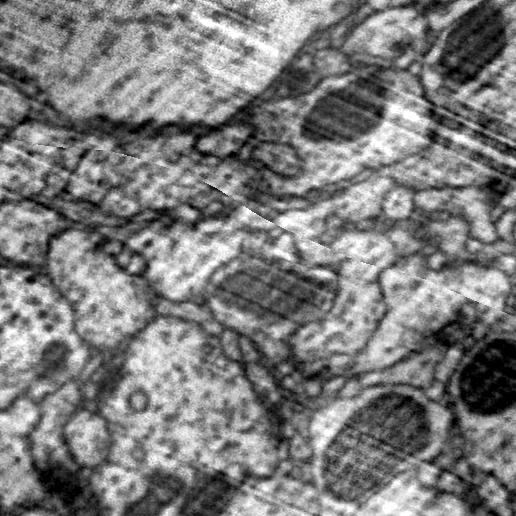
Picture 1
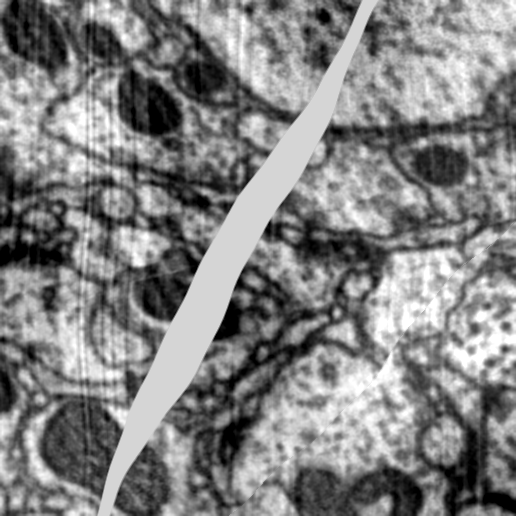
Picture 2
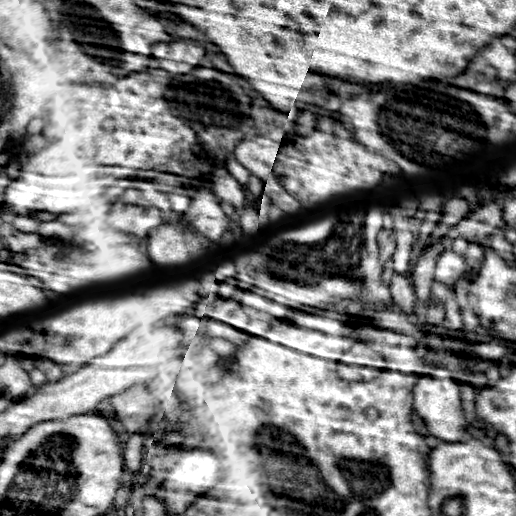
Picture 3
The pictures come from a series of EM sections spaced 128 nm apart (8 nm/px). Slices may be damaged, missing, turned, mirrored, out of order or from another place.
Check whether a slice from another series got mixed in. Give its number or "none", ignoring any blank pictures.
none

